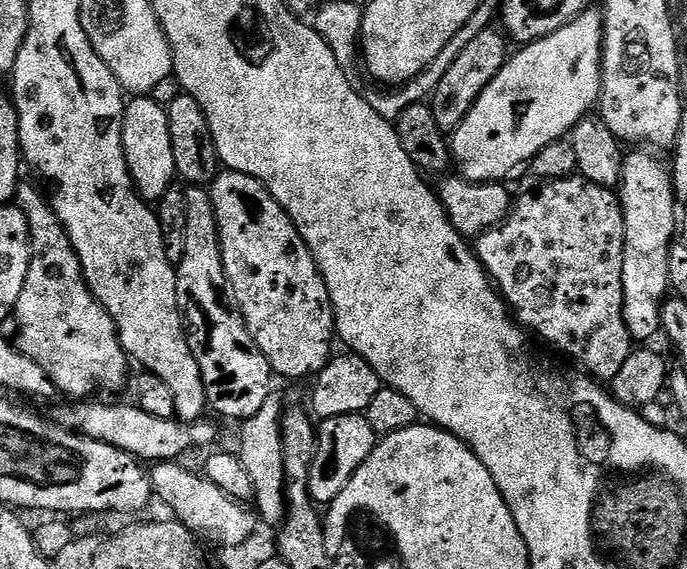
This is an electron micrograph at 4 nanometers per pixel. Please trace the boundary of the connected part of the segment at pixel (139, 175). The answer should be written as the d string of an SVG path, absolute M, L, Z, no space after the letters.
M132 98L127 101L124 110L124 153L128 169L132 175L132 182L142 199L149 202L159 202L166 194L166 190L173 187L177 179L174 166L174 146L170 146L170 122L163 103L152 100L156 98Z

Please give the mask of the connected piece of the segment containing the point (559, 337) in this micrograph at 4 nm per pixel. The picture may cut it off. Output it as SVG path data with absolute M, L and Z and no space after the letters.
M579 174L568 176L564 180L550 180L536 187L540 188L534 189L533 192L522 193L517 200L515 197L512 204L512 214L504 223L475 237L474 251L476 257L482 262L485 270L488 271L488 277L496 285L497 292L503 296L515 323L531 333L535 339L537 336L538 339L545 340L554 351L561 352L564 356L569 356L573 360L569 361L577 369L587 372L589 376L601 382L611 382L614 374L618 374L618 370L622 370L622 365L626 363L626 358L630 358L630 354L634 350L634 341L630 330L626 326L626 318L624 317L624 215L622 214L620 197L613 189L598 186Z

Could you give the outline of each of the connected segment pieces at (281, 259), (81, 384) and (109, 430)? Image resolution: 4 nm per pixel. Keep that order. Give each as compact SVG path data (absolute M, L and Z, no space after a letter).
M227 170L221 171L216 179L212 181L210 191L212 193L212 205L216 211L216 224L220 228L222 260L226 266L226 278L228 279L230 296L240 315L243 316L246 326L258 346L258 350L262 350L266 362L270 362L272 371L277 377L285 376L288 380L300 380L303 376L308 376L308 378L315 377L316 373L323 370L334 355L332 340L334 344L334 337L336 336L336 316L332 313L332 303L330 302L330 294L326 290L326 282L322 278L322 274L318 270L318 266L314 262L310 250L306 246L302 234L298 234L294 222L286 214L286 210L282 210L280 203L272 197L270 190L266 190L266 186L262 182L250 178L250 174L230 172Z
M22 182L16 191L14 207L26 214L26 222L30 226L30 242L32 243L32 257L30 270L26 274L26 286L22 286L22 294L16 303L14 321L20 331L18 347L26 358L32 358L46 370L50 382L54 382L57 393L72 398L92 398L101 388L104 392L120 392L128 380L128 364L130 357L120 344L120 335L116 332L114 318L94 298L88 289L84 271L80 265L78 254L72 249L68 232L62 222L56 217L49 197L44 196L28 182Z
M76 402L73 408L64 404L50 414L51 419L61 428L84 436L87 440L97 440L103 444L114 446L126 454L135 456L137 461L145 462L176 462L183 452L191 448L211 449L216 440L216 428L201 418L195 422L181 422L173 418L154 418L154 414L146 414L135 403L129 404L92 404L96 402Z

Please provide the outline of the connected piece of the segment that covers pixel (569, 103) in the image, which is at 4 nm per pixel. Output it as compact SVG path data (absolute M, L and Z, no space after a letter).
M589 10L584 12L576 20L571 20L566 26L562 26L562 30L558 30L541 40L536 40L532 44L525 44L519 51L520 53L517 56L515 53L508 63L504 65L504 69L497 74L494 82L490 82L490 86L486 86L486 90L482 90L478 102L474 102L474 106L470 110L470 114L466 114L462 126L458 126L455 132L451 133L450 147L452 158L455 167L457 169L460 167L458 169L459 175L465 180L472 180L476 184L507 181L509 179L507 176L515 168L520 168L523 164L525 167L543 148L550 146L550 142L565 139L575 128L576 124L597 107L600 98L600 59L604 57L604 17L599 11Z

